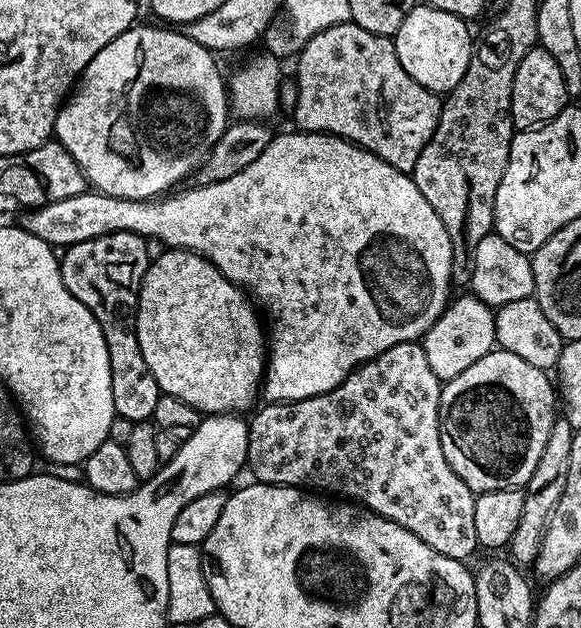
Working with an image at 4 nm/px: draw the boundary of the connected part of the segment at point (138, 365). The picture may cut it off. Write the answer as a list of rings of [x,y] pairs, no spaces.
[[[115,231],[102,237],[94,237],[90,241],[75,243],[59,256],[60,276],[66,289],[70,289],[70,293],[74,293],[74,297],[78,297],[78,301],[82,301],[82,305],[86,305],[86,309],[94,313],[102,329],[102,337],[106,337],[106,349],[112,370],[110,385],[114,393],[116,414],[126,417],[133,424],[151,420],[154,405],[158,405],[158,397],[162,394],[158,381],[154,381],[154,373],[150,373],[150,365],[146,365],[142,357],[142,349],[136,336],[136,302],[140,299],[140,283],[148,272],[150,262],[146,257],[144,241],[145,236],[135,235],[133,231]]]

